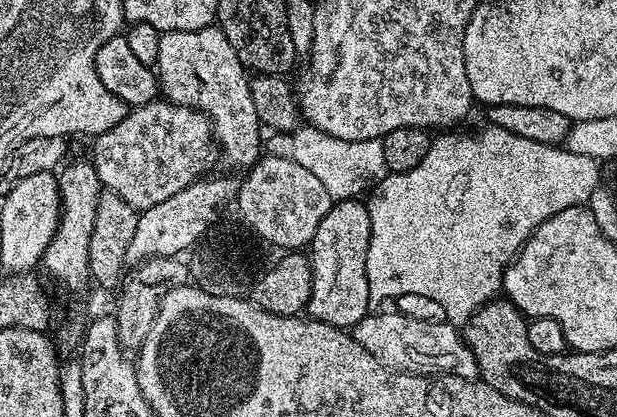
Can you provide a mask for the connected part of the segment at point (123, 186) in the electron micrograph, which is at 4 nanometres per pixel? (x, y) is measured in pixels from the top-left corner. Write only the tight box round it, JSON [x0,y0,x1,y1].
[91,100,211,212]

